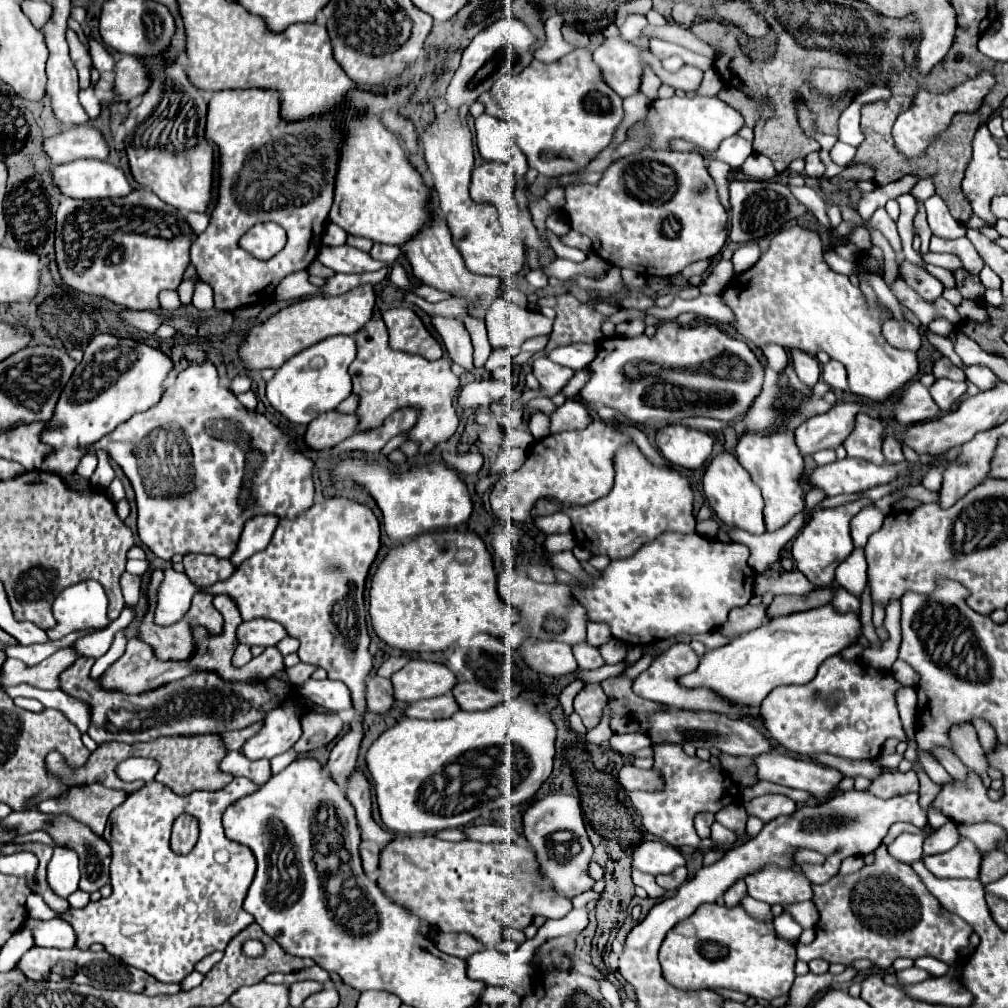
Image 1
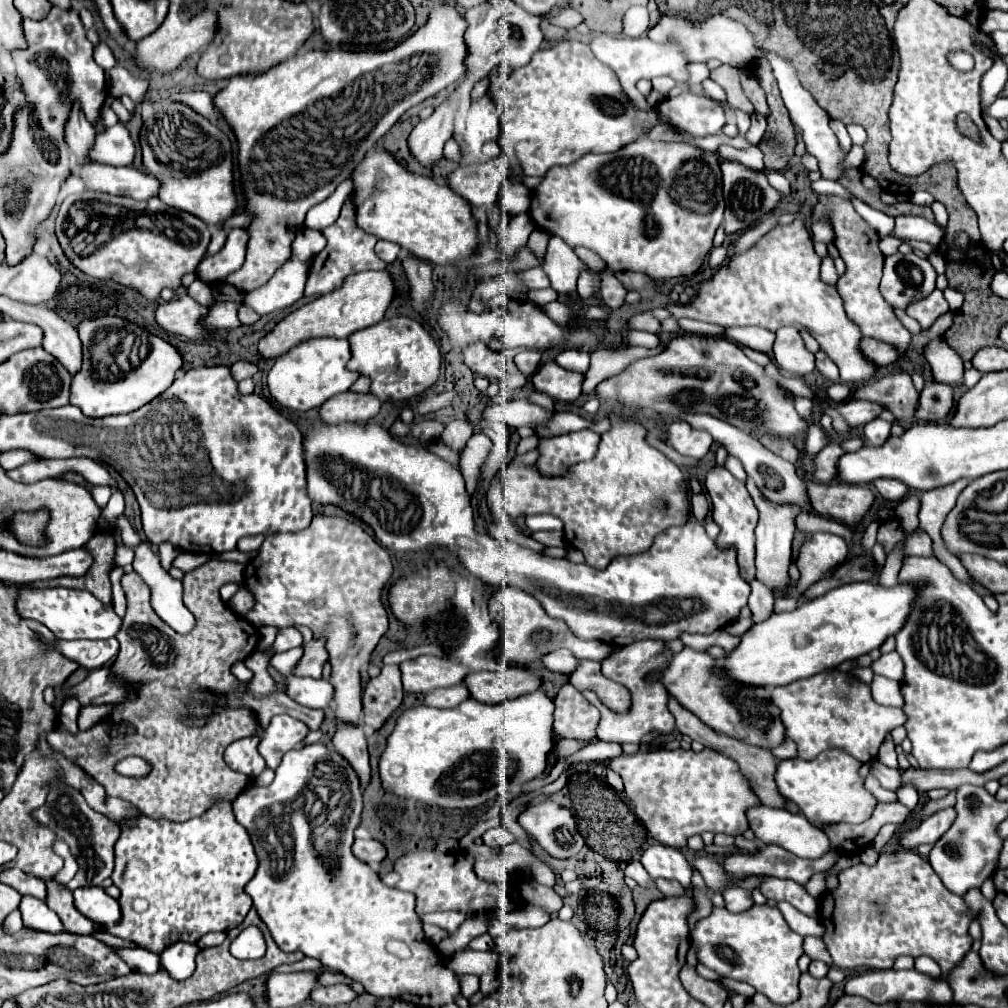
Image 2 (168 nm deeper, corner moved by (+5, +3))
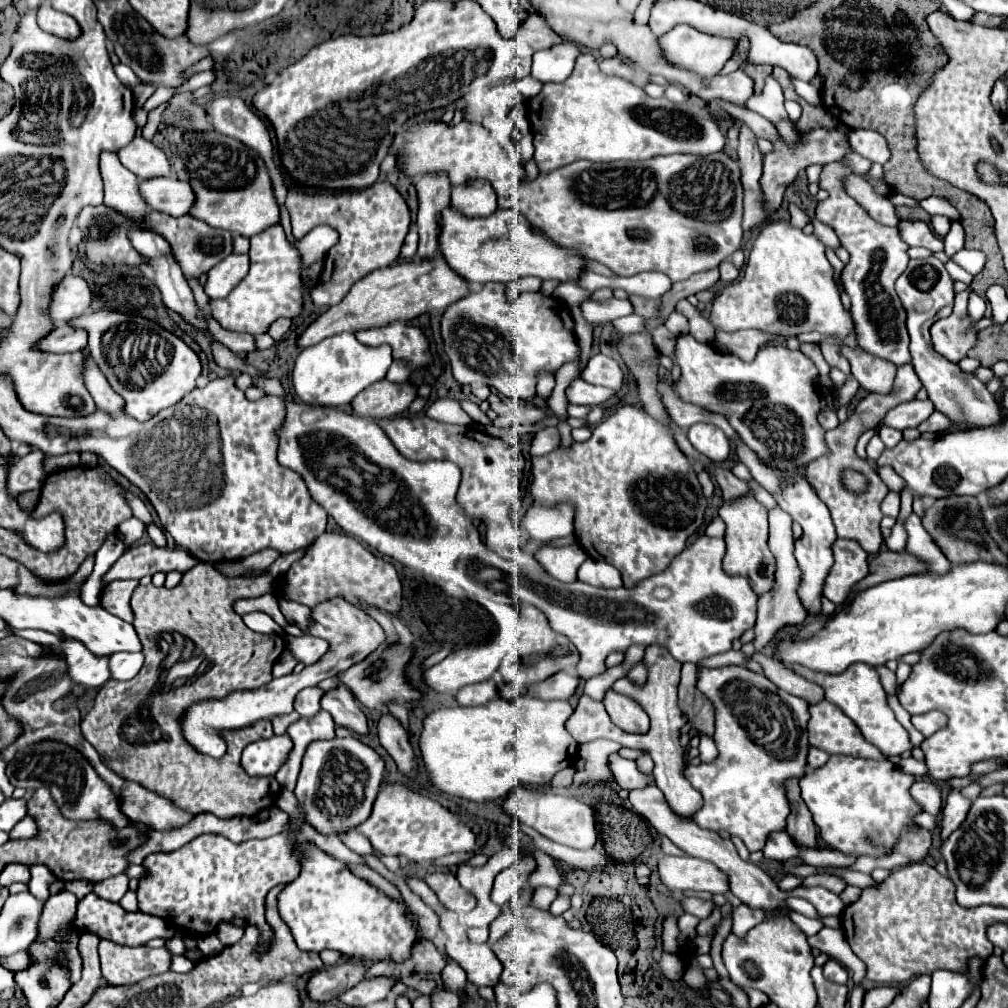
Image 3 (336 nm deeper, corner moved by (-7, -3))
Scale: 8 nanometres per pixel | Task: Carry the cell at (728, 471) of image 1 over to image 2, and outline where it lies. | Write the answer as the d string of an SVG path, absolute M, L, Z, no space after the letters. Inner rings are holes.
M713 467L705 477L705 489L713 503L713 521L721 527L717 537L719 547L735 547L737 563L745 581L755 577L755 527L757 527L757 507L745 489L745 483L735 479L725 467Z

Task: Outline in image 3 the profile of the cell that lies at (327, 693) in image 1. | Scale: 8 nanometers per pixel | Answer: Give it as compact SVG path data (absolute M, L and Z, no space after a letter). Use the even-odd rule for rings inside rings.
M307 687L303 691L297 693L295 697L295 711L301 715L301 717L313 717L313 713L317 713L321 707L319 707L319 701L321 701L321 689L319 687Z

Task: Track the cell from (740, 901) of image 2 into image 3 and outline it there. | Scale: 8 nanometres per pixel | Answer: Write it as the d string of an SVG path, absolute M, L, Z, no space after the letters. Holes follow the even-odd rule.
M739 905L733 909L733 927L731 933L737 937L745 937L749 929L759 925L765 919L765 913L757 913L755 909L745 909L745 905Z

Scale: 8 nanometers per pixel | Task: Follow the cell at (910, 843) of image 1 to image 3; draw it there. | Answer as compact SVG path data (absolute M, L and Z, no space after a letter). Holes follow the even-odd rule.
M953 789L943 807L943 821L941 821L941 839L943 841L965 821L969 809L971 809L971 801L961 795L961 789Z

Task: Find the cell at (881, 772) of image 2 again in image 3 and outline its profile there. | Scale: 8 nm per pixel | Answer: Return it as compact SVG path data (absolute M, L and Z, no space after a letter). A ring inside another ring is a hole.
M917 781L917 783L913 785L911 793L913 793L915 801L919 801L919 805L921 805L927 813L931 813L931 815L935 815L935 817L939 815L941 805L943 805L943 801L941 801L941 787L939 787L939 785L935 785L935 783L931 783L931 781Z

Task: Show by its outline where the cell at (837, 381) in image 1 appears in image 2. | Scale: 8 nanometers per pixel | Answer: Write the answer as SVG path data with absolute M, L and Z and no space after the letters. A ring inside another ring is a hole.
M817 351L815 353L815 363L817 363L817 369L821 371L821 375L825 379L829 379L831 383L837 383L839 381L839 369L837 369L837 365L823 351Z

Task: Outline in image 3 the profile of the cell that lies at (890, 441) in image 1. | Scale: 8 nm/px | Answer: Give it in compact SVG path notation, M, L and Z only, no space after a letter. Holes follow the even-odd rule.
M881 425L881 427L877 429L877 435L881 437L881 441L885 443L887 449L893 449L893 447L903 439L903 435L901 435L899 429L893 429L893 427L887 427L887 425Z

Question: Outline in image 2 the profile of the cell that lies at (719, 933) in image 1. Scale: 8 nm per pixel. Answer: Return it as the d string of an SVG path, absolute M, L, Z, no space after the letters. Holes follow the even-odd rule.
M753 905L751 909L747 909L739 915L727 911L725 907L721 907L721 909L713 907L709 917L699 919L695 923L689 937L691 937L691 947L697 953L697 961L703 963L705 967L717 971L719 975L733 979L733 981L743 981L743 983L753 985L759 993L767 995L777 1005L793 1003L799 997L797 983L799 983L801 971L797 967L797 959L803 955L803 937L789 929L789 925L785 923L785 919L777 907Z

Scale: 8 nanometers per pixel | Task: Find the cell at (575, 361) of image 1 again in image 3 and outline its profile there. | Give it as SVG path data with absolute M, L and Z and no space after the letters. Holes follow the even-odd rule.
M597 353L589 359L581 377L591 385L609 387L613 391L619 391L623 385L623 371L617 365L617 361L607 355L601 355L601 353Z

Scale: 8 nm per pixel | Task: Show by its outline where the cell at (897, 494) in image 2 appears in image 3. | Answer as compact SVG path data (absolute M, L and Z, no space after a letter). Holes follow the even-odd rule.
M877 467L877 475L885 481L891 491L901 491L905 487L905 481L891 467Z

